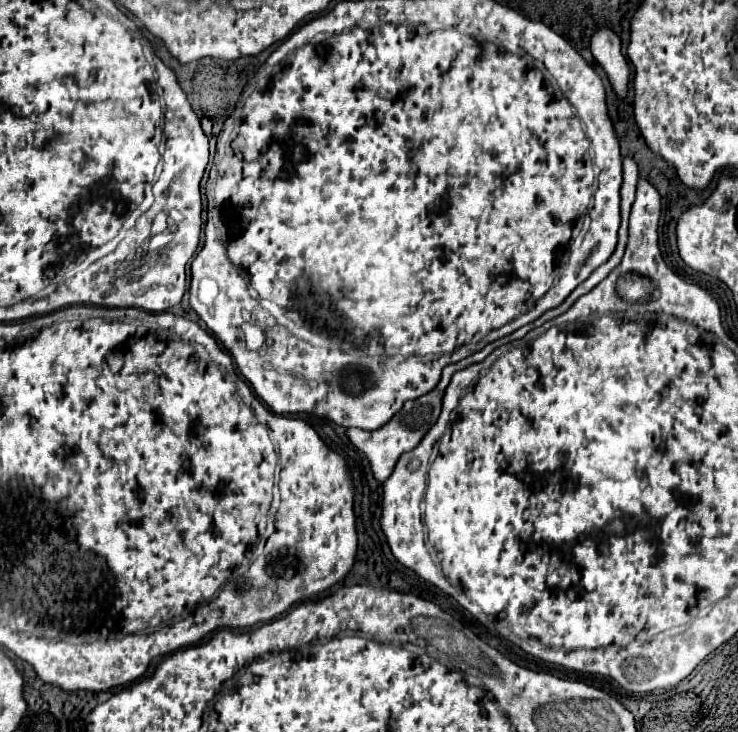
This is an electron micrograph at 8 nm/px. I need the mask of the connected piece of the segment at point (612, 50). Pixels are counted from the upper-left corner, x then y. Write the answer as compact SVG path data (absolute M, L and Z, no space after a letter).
M600 28L592 36L592 54L596 62L606 72L614 92L618 98L626 98L628 94L628 80L630 67L627 59L621 52L621 40L608 28Z

